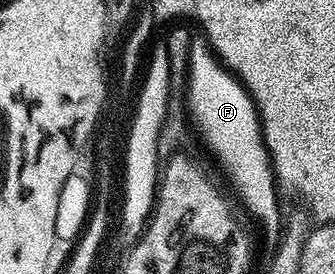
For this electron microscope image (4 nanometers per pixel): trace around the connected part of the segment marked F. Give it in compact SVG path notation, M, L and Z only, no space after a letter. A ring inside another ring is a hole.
M202 34L193 35L191 40L187 80L186 103L195 124L204 133L209 148L218 156L231 182L238 188L243 204L260 222L267 246L275 249L282 240L284 223L276 198L275 171L260 129L256 103L243 83L219 62L207 37Z

